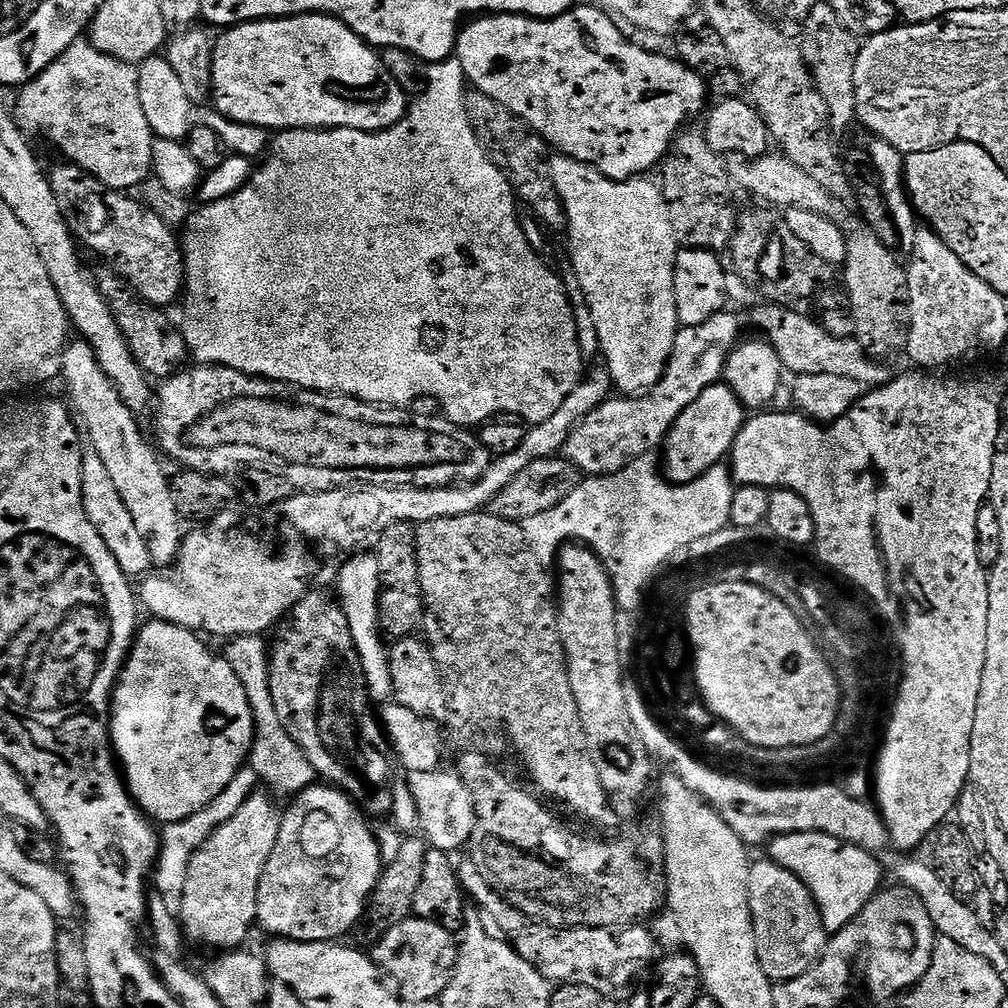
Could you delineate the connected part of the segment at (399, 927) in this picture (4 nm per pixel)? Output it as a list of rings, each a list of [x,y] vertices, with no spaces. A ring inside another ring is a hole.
[[[439,919],[402,920],[380,936],[381,940],[370,951],[370,959],[381,973],[383,971],[394,985],[399,999],[406,1003],[422,1003],[438,1000],[456,964],[457,941],[438,922]]]

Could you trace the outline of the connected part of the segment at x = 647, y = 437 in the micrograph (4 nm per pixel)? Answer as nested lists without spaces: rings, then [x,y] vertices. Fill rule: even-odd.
[[[656,388],[656,396],[652,400],[640,400],[640,404],[610,404],[608,408],[600,405],[580,418],[579,423],[568,433],[568,439],[562,449],[563,459],[576,468],[585,477],[611,476],[623,471],[628,464],[639,461],[653,449],[659,448],[673,424],[680,415],[680,396],[668,396],[668,392],[660,392]]]

